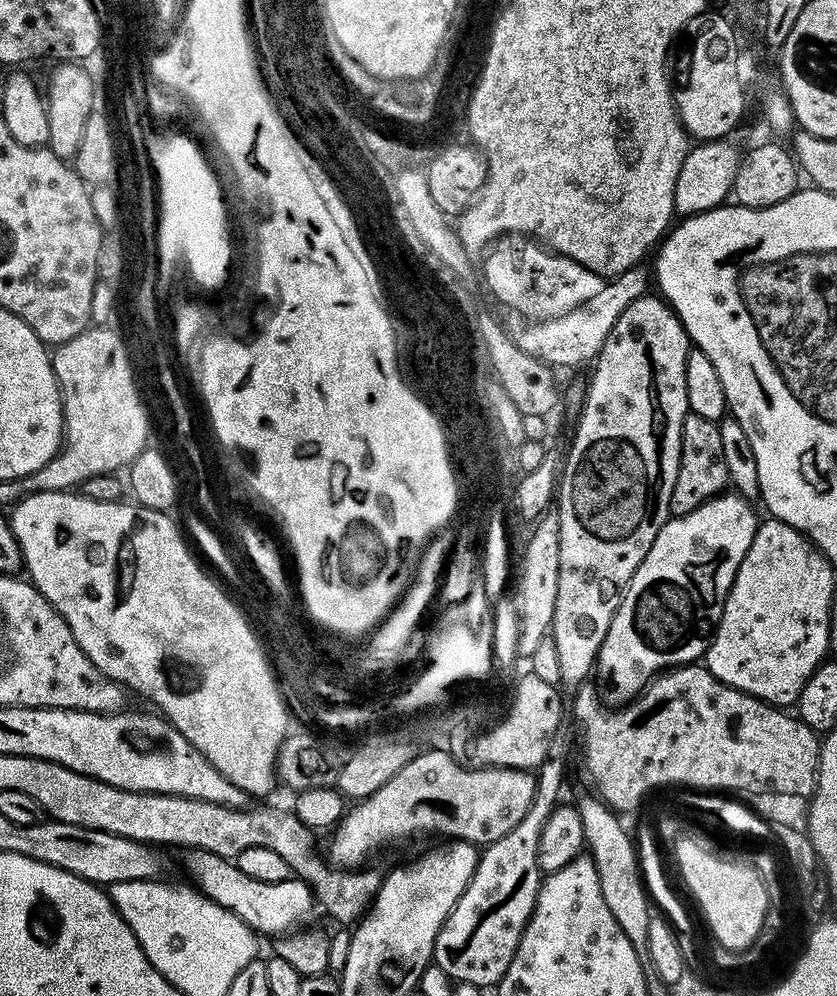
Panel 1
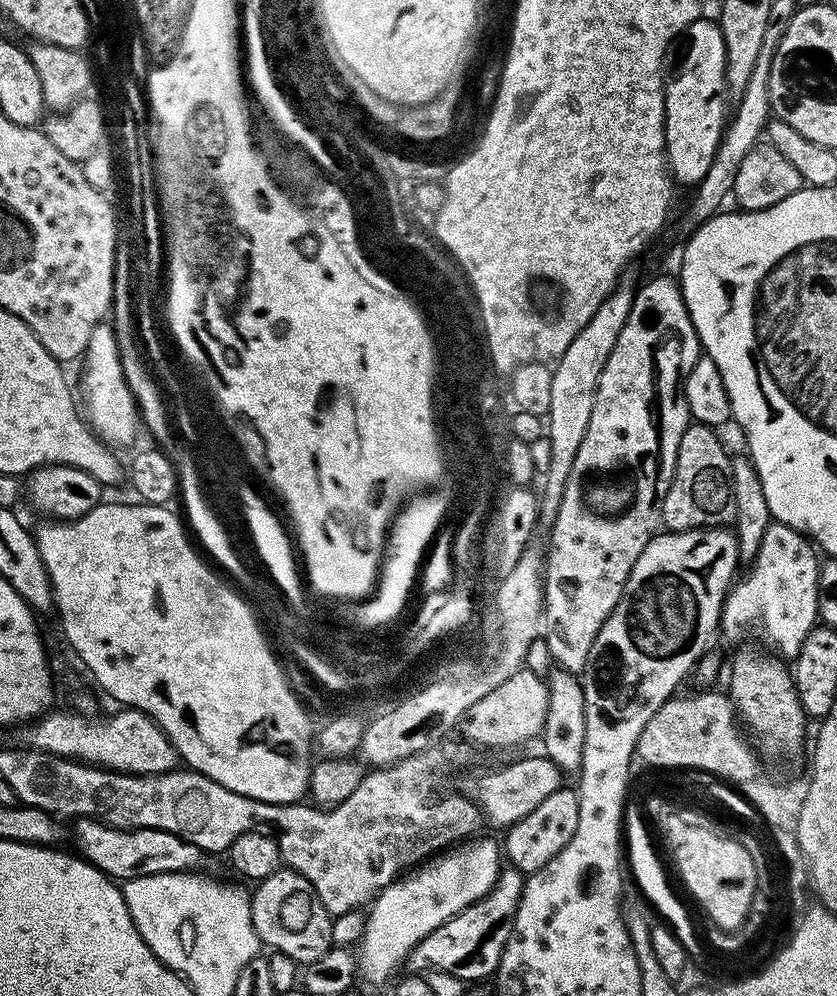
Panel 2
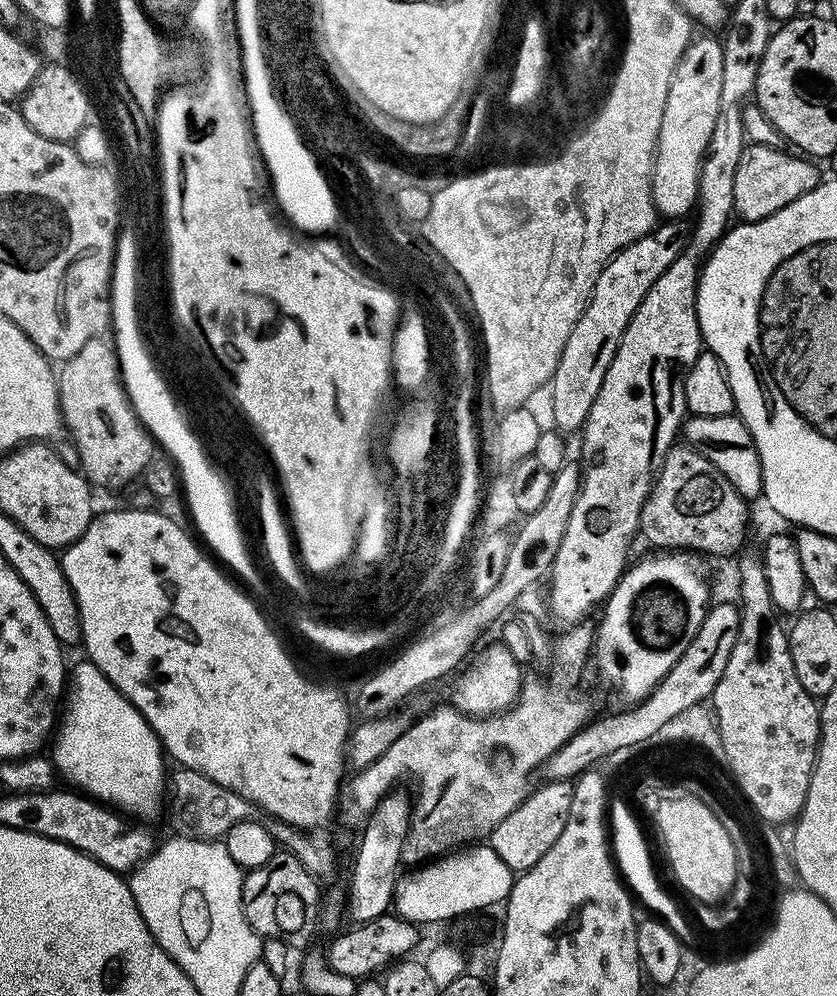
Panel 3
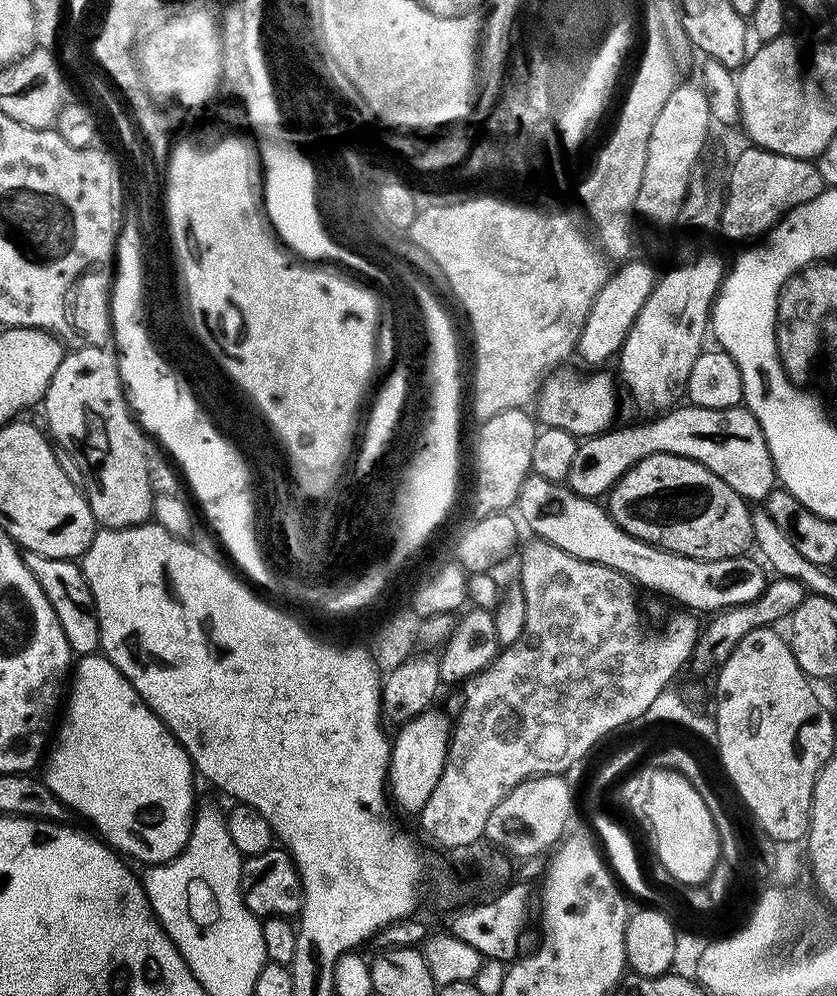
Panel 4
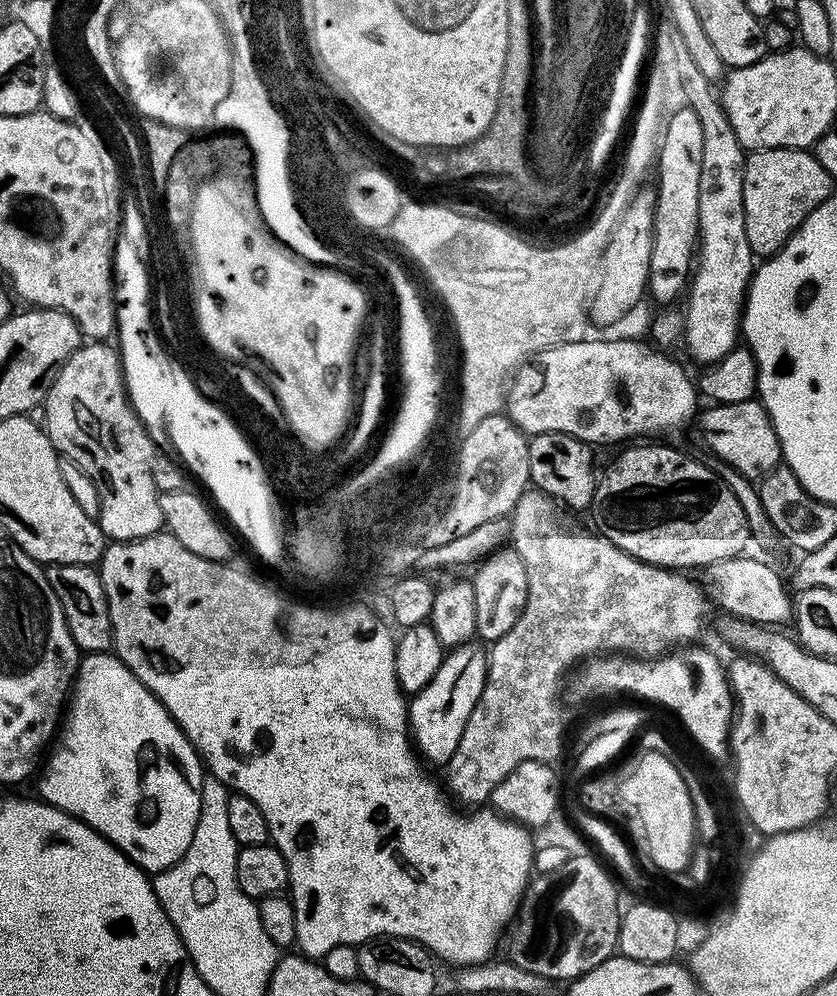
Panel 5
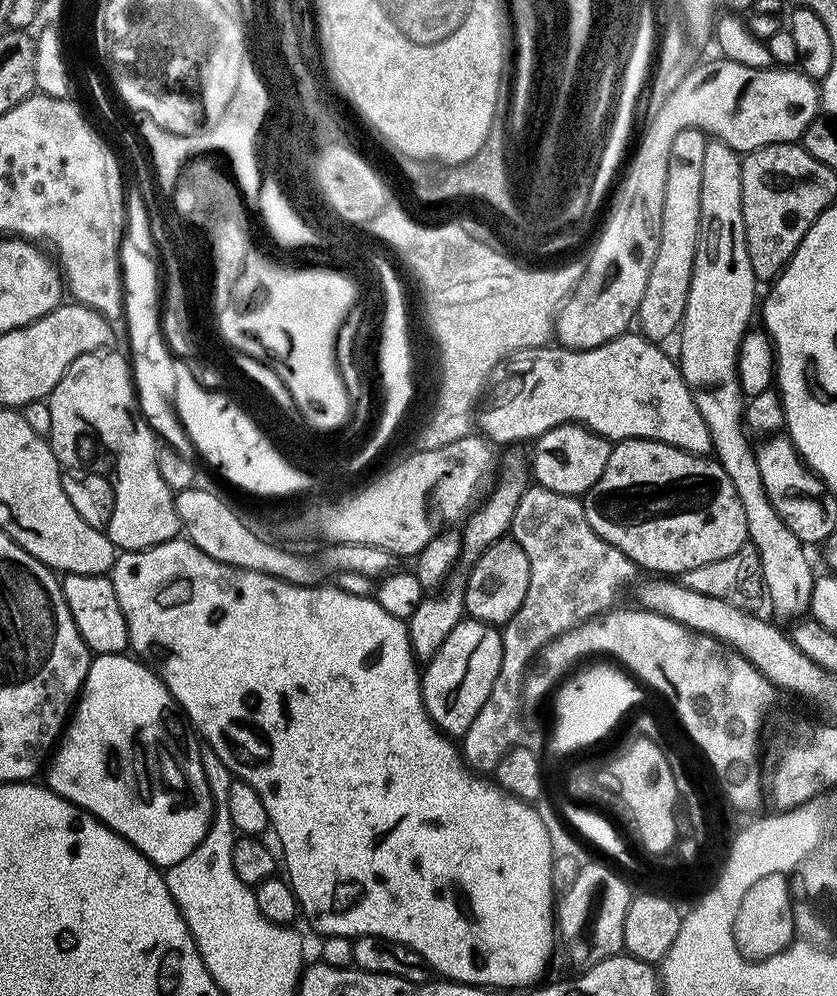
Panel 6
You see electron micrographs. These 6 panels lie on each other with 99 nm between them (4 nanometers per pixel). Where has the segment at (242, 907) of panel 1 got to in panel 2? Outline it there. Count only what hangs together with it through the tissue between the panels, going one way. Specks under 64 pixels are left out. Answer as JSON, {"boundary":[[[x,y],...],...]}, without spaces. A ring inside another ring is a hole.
{"boundary":[[[82,816],[70,828],[70,836],[76,839],[75,851],[89,864],[93,864],[109,878],[123,882],[157,876],[171,872],[190,872],[200,870],[206,860],[206,853],[198,846],[186,842],[178,834],[170,834],[157,828],[115,828],[104,824],[95,816]]]}

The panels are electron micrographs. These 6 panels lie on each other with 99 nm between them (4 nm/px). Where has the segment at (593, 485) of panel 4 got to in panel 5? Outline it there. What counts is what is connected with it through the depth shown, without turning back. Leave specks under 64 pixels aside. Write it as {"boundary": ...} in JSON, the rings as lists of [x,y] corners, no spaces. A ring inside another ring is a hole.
{"boundary":[[[759,399],[708,407],[712,408],[704,408],[698,416],[700,440],[717,456],[717,461],[728,463],[751,480],[761,479],[767,472],[773,472],[778,467],[782,460],[778,434]]]}

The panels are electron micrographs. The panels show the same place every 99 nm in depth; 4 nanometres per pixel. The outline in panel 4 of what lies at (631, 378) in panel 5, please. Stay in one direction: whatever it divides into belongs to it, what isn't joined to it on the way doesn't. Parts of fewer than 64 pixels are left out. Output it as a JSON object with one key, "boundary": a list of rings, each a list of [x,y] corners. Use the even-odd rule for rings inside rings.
{"boundary":[[[598,370],[596,374],[583,379],[572,372],[562,374],[556,378],[549,377],[536,398],[536,411],[539,421],[549,428],[564,429],[575,438],[587,438],[607,431],[613,425],[613,418],[618,406],[618,386],[614,376]]]}

